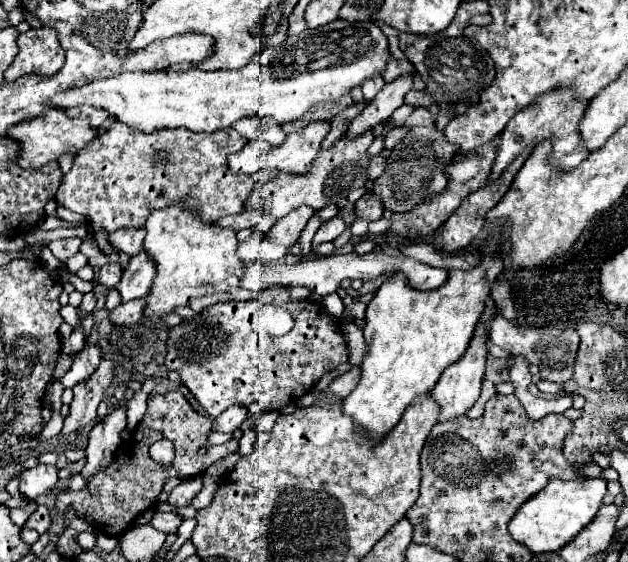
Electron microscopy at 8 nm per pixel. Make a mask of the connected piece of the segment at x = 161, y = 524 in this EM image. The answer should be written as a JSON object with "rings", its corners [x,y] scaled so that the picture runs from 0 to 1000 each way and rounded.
{"rings":[[[247,911],[244,925],[237,929],[247,943],[256,943],[256,947],[282,947],[285,932],[288,932],[288,922],[285,915],[279,911]]]}

